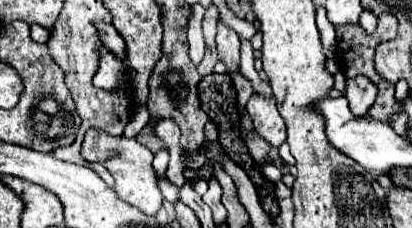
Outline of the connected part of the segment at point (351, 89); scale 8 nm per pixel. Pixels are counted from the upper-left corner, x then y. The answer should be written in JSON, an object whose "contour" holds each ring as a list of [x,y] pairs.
{"contour":[[[355,76],[347,80],[347,92],[345,98],[349,100],[349,108],[353,116],[361,118],[369,112],[377,98],[377,86],[367,76]]]}

